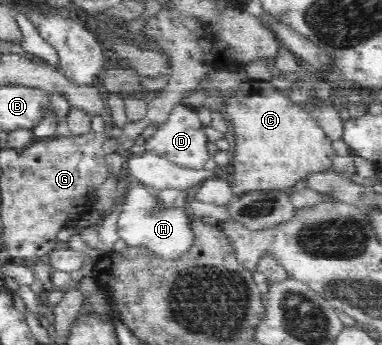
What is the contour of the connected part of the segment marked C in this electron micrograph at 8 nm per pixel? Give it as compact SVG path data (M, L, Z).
M249 79L238 86L234 96L225 98L226 114L234 129L235 143L233 146L233 164L228 176L233 187L233 194L274 189L292 191L292 186L300 182L300 178L308 178L317 172L328 171L333 166L336 151L320 125L309 113L309 107L291 103L287 99L287 91L273 87L269 81Z

